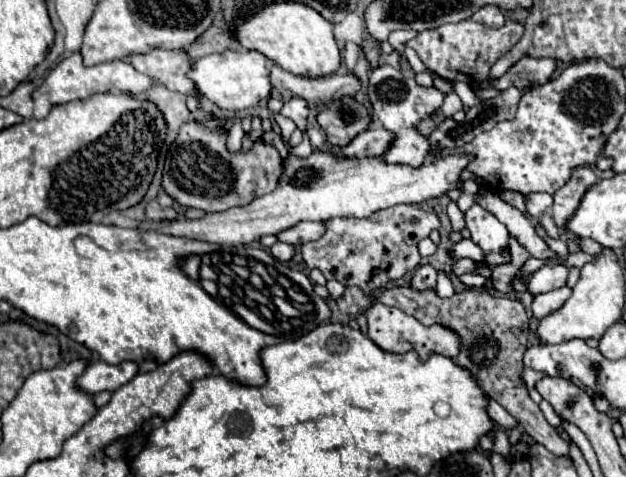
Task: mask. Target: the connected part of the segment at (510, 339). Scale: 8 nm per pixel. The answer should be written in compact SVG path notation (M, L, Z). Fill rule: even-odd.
M347 286L345 294L337 300L337 308L341 314L357 316L359 312L365 312L373 302L381 302L385 306L395 306L415 318L419 322L431 326L431 324L443 324L451 326L453 330L459 330L463 334L463 350L455 358L455 362L475 374L479 384L483 386L485 394L499 402L523 428L525 432L539 444L543 444L553 454L567 454L569 456L569 444L555 434L555 428L545 420L539 406L529 398L527 386L521 378L523 374L523 354L527 350L527 336L529 336L529 318L521 302L511 298L497 298L489 290L475 290L465 288L461 292L455 292L451 298L439 298L435 290L413 290L409 286L393 286L385 288L377 298L371 298L369 292Z

